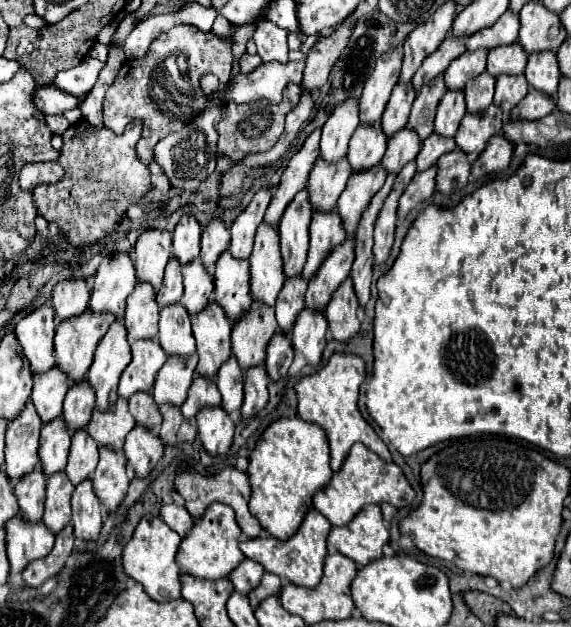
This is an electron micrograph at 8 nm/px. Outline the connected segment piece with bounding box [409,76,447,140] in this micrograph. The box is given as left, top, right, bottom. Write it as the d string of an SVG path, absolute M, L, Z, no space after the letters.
M439 76L439 80L431 80L431 84L423 84L423 88L417 92L417 98L413 102L411 116L409 116L409 126L417 130L421 140L425 140L433 132L435 110L443 92L447 92L443 76Z

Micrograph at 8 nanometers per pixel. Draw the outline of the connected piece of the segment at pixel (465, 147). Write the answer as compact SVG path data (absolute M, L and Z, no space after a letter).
M493 104L483 112L465 114L459 124L459 132L455 134L457 148L467 154L483 152L489 138L501 132L501 122L503 122L503 116L499 108L495 108Z

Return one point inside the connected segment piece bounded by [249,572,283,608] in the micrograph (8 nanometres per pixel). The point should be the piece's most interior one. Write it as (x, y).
(270, 585)

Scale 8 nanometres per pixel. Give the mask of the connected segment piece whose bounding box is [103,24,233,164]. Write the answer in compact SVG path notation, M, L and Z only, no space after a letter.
M181 24L159 34L147 54L137 60L125 60L115 82L109 86L103 102L103 122L115 134L139 118L143 122L143 136L137 142L137 154L143 164L153 162L155 144L169 132L181 130L203 108L207 108L207 96L199 88L201 74L215 74L221 84L231 78L233 66L233 40L215 36L213 32L201 32L197 26Z

